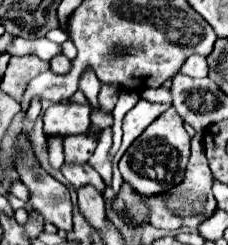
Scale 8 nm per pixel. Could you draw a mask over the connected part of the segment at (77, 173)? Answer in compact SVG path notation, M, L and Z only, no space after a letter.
M64 164L62 166L62 174L64 174L64 178L76 188L76 190L80 190L82 186L86 186L86 184L90 184L90 186L94 186L100 194L104 194L104 182L102 182L102 178L100 178L100 174L92 168L92 166L88 166L88 164L82 164L82 166L68 166L68 164Z

